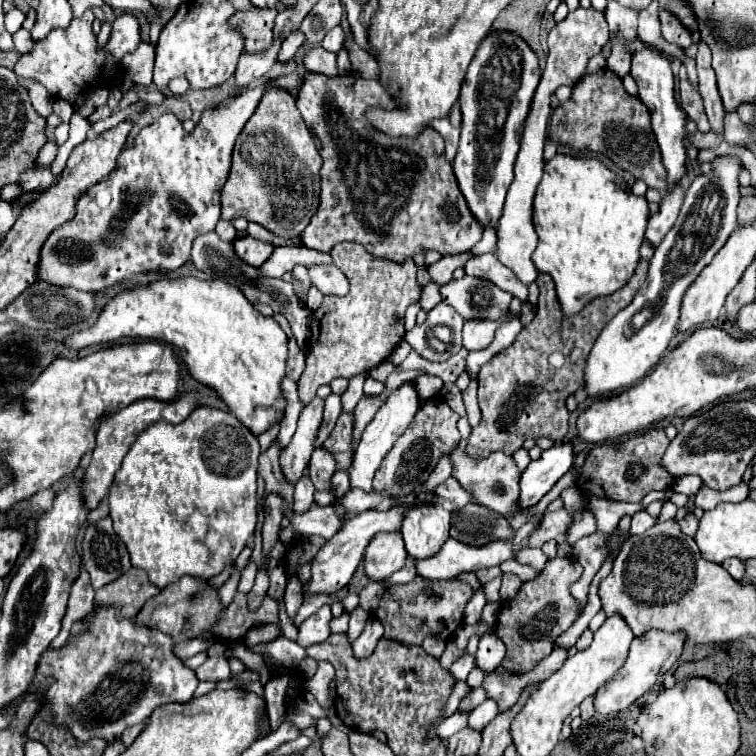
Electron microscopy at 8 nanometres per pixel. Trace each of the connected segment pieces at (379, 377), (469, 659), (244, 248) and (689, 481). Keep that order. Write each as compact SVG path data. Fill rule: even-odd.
M392 361L382 363L382 365L378 365L376 369L372 369L372 371L370 371L370 377L372 377L372 379L376 379L376 381L382 381L382 383L384 383L384 381L388 379L388 375L394 371L394 367L396 367L396 365L394 365Z
M466 655L466 657L460 657L458 661L454 661L454 665L450 667L450 675L456 681L464 681L472 669L474 669L474 657Z
M244 235L244 237L234 239L234 249L236 249L238 257L244 259L246 263L250 263L252 267L262 267L268 261L268 257L272 255L274 245L266 243L262 239L254 239L250 235Z
M686 475L686 477L676 479L676 485L672 485L672 489L674 489L676 493L684 493L684 495L692 497L692 495L696 495L696 491L700 489L700 485L702 485L702 479L700 479L700 477L696 477L696 475Z

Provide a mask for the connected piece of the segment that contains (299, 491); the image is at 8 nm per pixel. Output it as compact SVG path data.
M302 477L296 485L294 485L294 511L296 513L306 513L312 505L312 495L314 495L314 485L308 477Z

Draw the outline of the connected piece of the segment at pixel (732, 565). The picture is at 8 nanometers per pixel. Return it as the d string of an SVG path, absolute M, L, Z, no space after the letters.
M726 559L726 561L722 563L722 567L724 567L724 569L730 573L730 577L734 577L734 579L740 579L742 573L744 573L744 563L738 561L738 559Z

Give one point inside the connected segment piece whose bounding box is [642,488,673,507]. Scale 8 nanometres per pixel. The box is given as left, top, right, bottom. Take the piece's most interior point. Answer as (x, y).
(665, 495)

